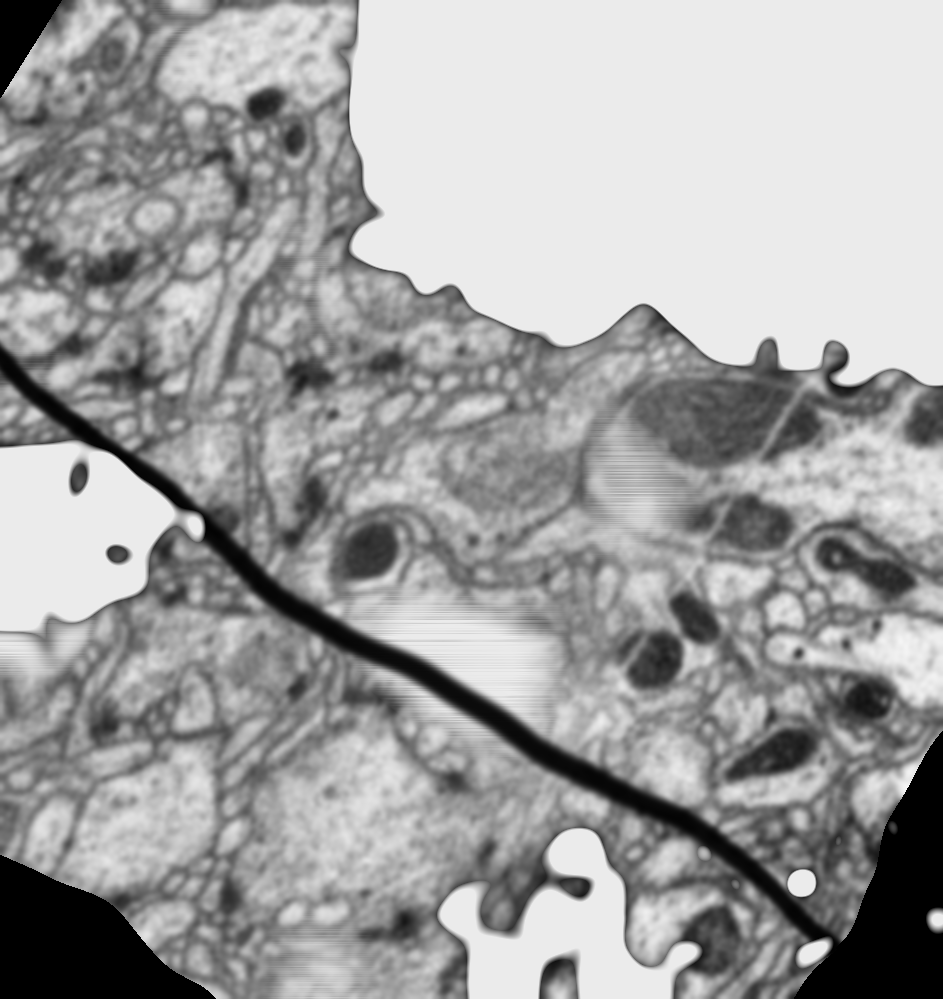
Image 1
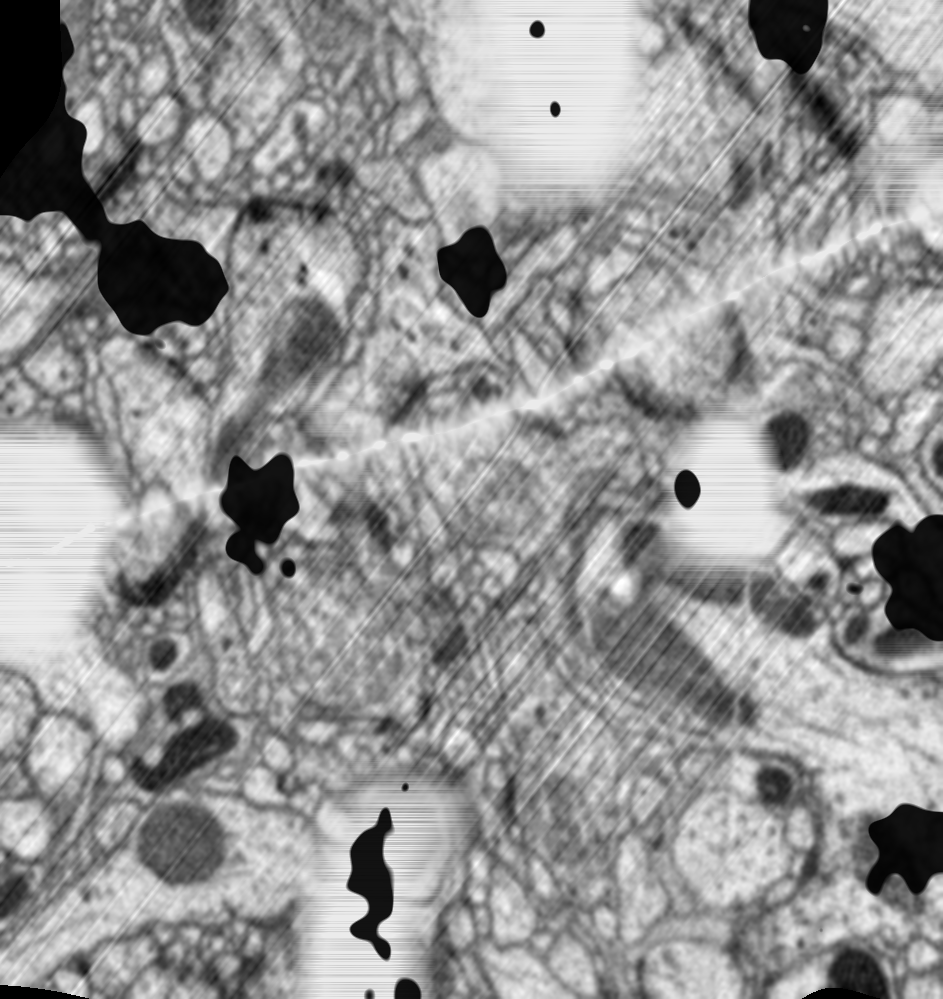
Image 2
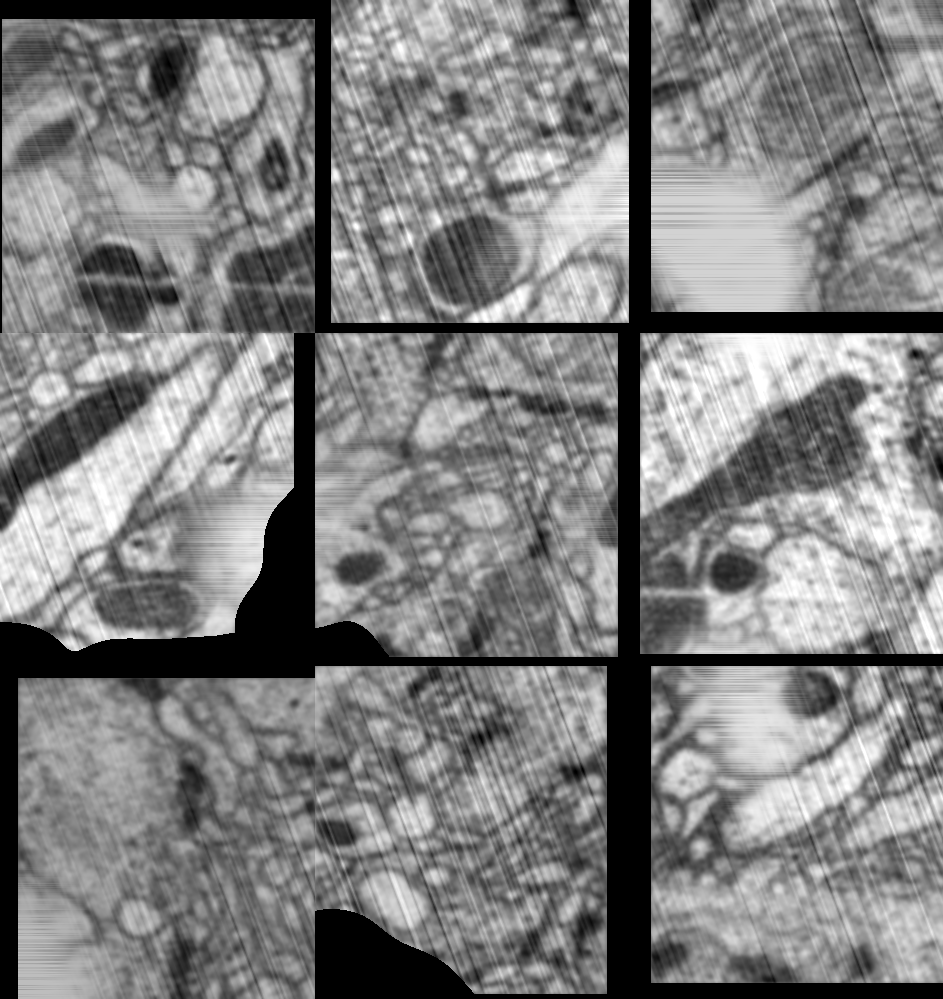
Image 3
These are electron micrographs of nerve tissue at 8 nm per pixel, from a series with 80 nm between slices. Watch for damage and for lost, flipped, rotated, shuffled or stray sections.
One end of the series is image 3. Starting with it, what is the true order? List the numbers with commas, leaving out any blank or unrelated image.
3, 1, 2

